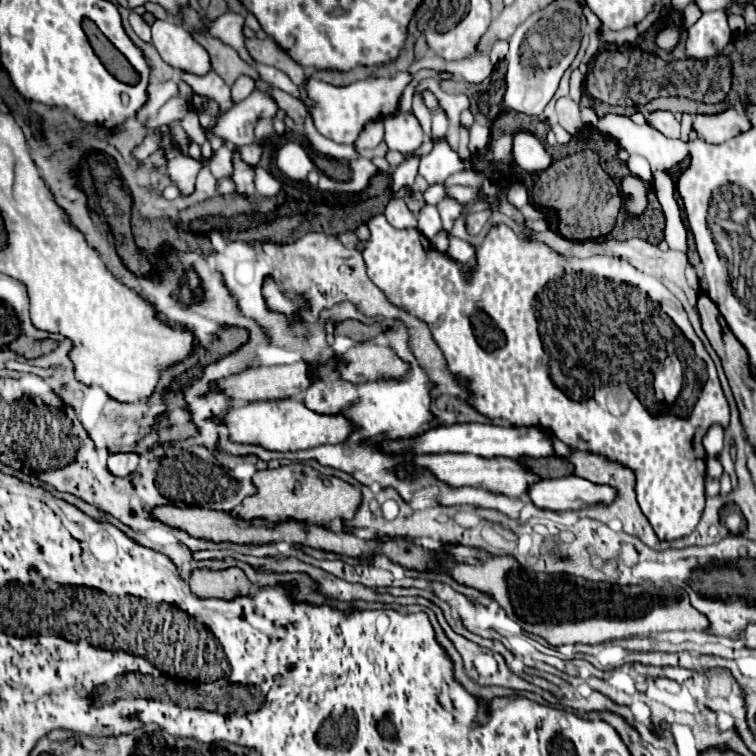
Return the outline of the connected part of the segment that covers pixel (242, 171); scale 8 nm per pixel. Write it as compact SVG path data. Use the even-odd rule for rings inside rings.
M234 151L234 173L232 173L232 179L236 183L236 193L240 195L252 195L254 193L254 167L246 165L238 153Z

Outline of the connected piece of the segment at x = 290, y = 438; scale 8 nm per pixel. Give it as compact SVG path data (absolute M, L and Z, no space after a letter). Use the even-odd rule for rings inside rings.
M278 399L260 403L238 403L226 415L224 423L230 429L230 439L236 443L258 443L272 451L298 451L318 445L344 443L352 433L352 423L344 415L316 415L308 411L300 399Z

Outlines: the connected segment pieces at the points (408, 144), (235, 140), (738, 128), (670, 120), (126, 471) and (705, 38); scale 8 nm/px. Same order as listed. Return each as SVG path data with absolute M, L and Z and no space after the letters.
M396 111L396 115L388 115L388 119L384 119L384 127L386 127L384 141L388 149L394 149L406 155L416 151L422 145L424 133L418 119L412 113Z
M254 89L244 101L236 103L230 111L220 113L218 105L210 101L210 113L218 117L216 127L208 137L222 137L232 145L252 145L256 143L254 127L264 117L274 117L280 111L276 103L272 103L272 95L264 89Z
M728 107L722 113L714 113L714 115L694 115L694 123L692 129L698 133L700 139L708 141L708 143L724 143L732 137L736 137L738 133L744 133L750 129L750 121L748 117L736 113L734 107Z
M652 111L646 113L650 127L658 129L666 137L680 137L680 121L674 117L672 111Z
M112 453L108 457L108 469L110 473L118 477L130 475L138 465L138 455L136 453Z
M710 11L700 17L700 21L688 27L686 55L694 59L716 57L730 41L728 16L726 11Z

